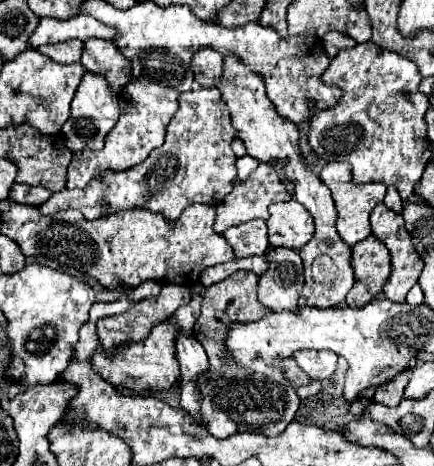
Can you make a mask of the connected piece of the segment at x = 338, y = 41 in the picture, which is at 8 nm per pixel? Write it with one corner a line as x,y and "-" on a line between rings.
331,31
331,33
327,33
327,35
323,37
323,49
325,49
325,55
327,55
329,59
333,59
341,49
353,47
353,45
357,45
357,43
355,43
351,37
345,37
345,35
335,33
335,31

